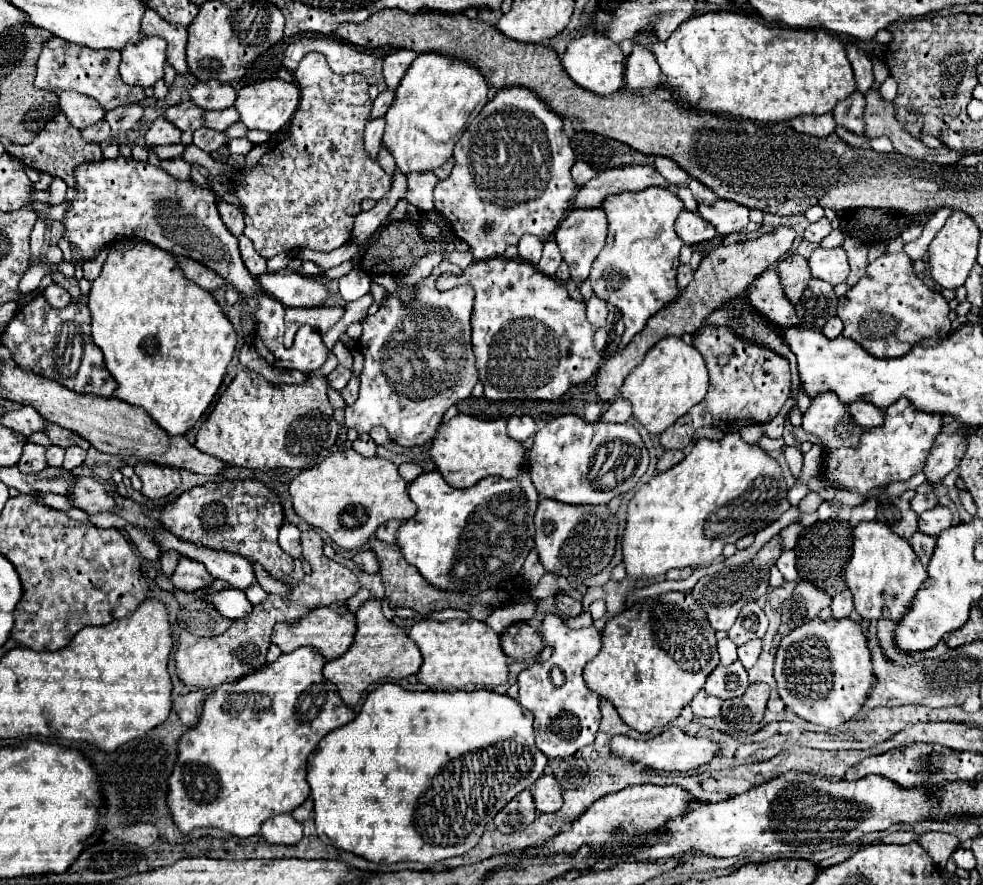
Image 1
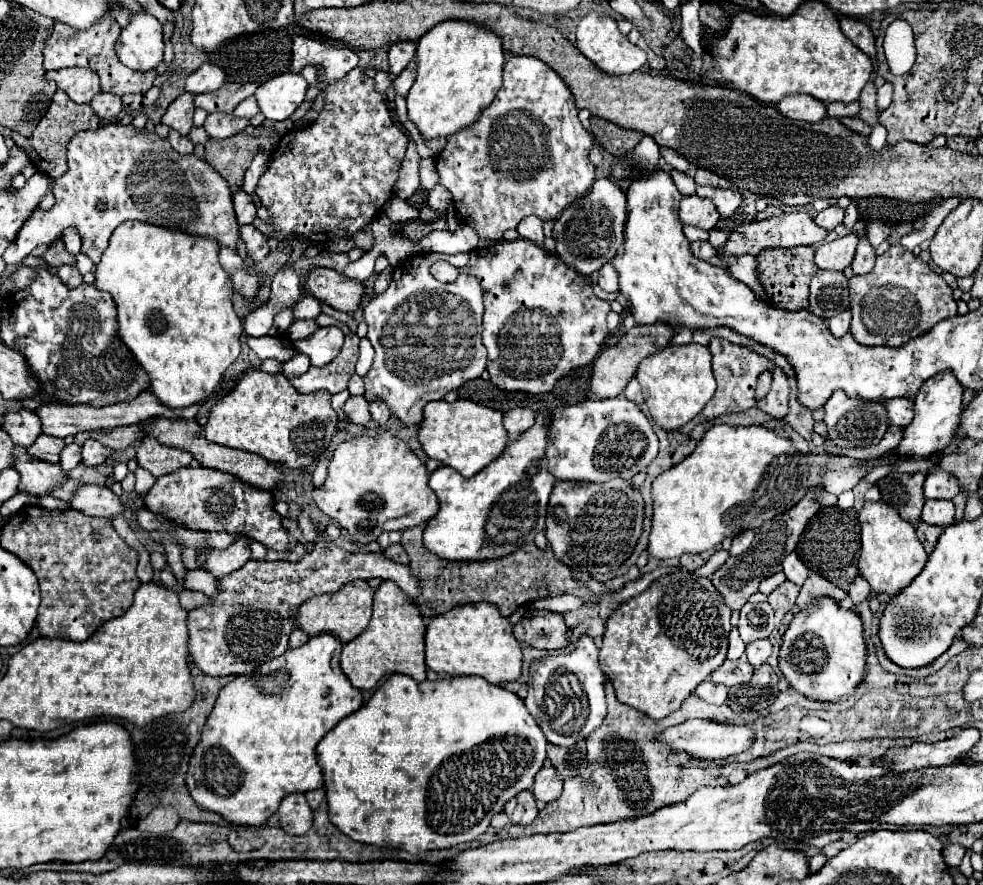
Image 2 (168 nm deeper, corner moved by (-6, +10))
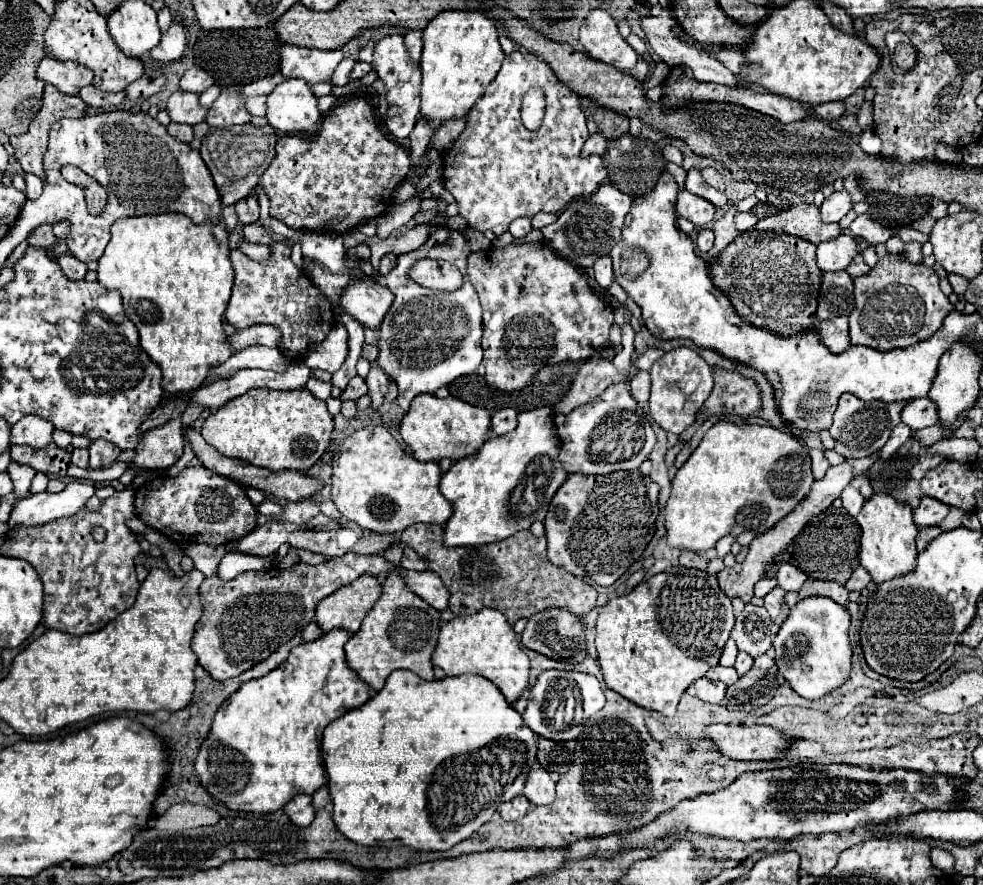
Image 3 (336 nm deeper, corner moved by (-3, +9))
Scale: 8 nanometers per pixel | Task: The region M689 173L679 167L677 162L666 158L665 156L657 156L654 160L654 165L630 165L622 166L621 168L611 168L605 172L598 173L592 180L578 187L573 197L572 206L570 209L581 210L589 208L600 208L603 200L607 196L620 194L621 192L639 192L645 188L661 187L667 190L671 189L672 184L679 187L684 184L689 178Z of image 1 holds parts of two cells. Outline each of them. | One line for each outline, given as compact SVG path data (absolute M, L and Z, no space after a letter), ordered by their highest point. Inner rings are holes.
M657 156L654 160L654 167L659 174L665 178L665 181L676 185L684 184L686 180L689 178L689 173L685 172L685 170L679 167L677 162L670 160L670 158L666 158L665 156Z
M630 165L611 168L598 173L592 180L578 187L570 209L600 208L607 196L621 192L639 192L645 188L671 189L671 183L659 174L654 165Z

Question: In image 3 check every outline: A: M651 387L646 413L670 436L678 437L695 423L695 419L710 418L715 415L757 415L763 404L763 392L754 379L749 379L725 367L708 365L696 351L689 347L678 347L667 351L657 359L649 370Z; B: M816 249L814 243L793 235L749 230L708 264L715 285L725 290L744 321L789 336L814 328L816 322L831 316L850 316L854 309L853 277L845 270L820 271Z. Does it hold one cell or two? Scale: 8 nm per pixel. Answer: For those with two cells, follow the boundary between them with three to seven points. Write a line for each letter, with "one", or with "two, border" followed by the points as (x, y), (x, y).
A: two, border (712, 367), (713, 386), (695, 414), (695, 418)
B: two, border (823, 272), (820, 276), (816, 297), (814, 314), (816, 321)

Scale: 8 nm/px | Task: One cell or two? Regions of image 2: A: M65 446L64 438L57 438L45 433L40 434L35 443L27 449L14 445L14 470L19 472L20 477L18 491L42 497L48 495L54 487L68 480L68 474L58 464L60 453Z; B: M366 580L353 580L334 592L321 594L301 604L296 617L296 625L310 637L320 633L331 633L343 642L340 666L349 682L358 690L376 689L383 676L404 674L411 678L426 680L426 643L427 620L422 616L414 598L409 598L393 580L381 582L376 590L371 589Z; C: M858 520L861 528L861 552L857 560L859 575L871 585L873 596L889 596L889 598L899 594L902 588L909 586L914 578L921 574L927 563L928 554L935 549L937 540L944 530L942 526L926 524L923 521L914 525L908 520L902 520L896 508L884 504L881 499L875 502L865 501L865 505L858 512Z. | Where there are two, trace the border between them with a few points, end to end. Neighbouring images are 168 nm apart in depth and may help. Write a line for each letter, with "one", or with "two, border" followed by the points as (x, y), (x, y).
A: two, border (26, 449), (29, 455), (37, 459), (57, 463)
B: two, border (374, 590), (371, 614), (366, 628), (357, 637), (347, 641), (344, 645)
C: two, border (916, 525), (916, 537), (927, 555)

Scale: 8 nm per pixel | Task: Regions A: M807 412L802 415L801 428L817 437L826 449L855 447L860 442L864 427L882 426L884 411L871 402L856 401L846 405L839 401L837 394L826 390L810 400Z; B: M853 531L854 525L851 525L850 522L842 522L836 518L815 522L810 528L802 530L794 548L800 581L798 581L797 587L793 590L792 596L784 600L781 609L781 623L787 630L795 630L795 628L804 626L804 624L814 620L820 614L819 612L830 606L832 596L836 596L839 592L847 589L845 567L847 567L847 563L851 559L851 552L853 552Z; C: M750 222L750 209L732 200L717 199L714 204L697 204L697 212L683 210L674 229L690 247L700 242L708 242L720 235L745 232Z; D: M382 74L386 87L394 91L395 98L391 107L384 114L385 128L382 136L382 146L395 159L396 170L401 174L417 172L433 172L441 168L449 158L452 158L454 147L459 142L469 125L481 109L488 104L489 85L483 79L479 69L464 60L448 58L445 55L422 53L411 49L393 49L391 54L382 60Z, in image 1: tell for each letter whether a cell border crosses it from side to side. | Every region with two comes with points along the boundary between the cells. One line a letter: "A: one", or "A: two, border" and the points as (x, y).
A: two, border (846, 405), (846, 409), (853, 420), (863, 427)
B: two, border (800, 580), (805, 579), (816, 584), (831, 596)
C: two, border (697, 211), (714, 227), (718, 234)
D: two, border (417, 55), (407, 68), (397, 87), (393, 90)

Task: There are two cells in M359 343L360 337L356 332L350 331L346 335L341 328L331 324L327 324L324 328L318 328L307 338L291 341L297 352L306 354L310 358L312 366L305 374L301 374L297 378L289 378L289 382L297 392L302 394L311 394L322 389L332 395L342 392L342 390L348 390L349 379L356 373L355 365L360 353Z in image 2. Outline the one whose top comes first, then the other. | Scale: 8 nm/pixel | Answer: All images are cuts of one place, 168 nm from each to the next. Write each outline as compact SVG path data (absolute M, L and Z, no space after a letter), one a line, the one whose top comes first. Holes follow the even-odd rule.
M327 324L324 328L315 330L307 338L291 341L291 344L297 352L306 354L313 366L323 367L339 355L345 335L341 328Z
M347 332L339 355L326 366L310 366L305 374L289 378L297 392L311 394L324 390L332 394L348 390L349 379L355 374L355 365L359 358L360 337L356 332Z

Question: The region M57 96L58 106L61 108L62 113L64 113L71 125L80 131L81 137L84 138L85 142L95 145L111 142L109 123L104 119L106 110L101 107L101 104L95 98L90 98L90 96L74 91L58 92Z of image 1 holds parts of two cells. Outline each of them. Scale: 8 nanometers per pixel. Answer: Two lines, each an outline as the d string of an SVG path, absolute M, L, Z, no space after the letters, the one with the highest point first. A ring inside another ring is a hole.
M74 91L58 92L57 96L62 113L79 131L85 130L88 126L95 126L104 119L106 110L95 98Z
M101 119L101 122L95 126L88 126L85 130L80 130L80 133L88 144L102 145L111 142L109 123L105 119Z

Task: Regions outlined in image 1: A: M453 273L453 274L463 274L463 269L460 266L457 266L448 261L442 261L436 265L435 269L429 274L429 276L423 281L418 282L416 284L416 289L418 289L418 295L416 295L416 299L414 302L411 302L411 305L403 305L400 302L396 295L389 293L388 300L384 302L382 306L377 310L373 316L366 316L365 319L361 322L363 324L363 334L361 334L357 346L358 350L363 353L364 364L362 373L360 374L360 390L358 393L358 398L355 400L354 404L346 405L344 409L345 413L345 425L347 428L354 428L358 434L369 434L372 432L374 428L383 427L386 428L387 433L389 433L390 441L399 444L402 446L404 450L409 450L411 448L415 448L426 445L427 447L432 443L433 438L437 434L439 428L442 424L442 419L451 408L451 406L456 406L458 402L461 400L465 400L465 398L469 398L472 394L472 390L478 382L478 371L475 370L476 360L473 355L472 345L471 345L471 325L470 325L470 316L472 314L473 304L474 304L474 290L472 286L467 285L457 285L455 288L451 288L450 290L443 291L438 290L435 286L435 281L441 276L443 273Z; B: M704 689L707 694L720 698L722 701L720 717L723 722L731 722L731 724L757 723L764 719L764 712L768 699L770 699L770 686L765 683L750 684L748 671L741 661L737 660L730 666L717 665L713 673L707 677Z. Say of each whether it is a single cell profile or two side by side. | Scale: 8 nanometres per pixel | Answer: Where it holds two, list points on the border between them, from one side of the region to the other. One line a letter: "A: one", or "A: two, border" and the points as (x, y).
A: one
B: two, border (750, 685), (737, 697), (722, 701)

